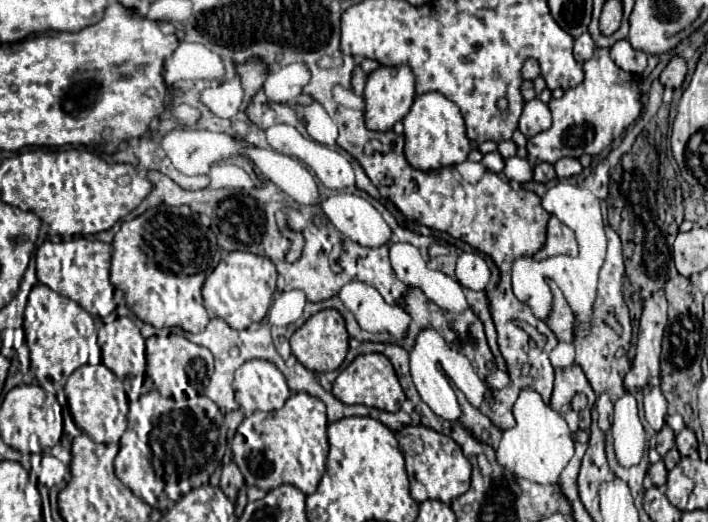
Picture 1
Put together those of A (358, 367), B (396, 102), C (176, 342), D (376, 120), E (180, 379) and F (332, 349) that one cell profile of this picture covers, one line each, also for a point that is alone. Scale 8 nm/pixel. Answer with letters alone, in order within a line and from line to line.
A
B D
C E
F

